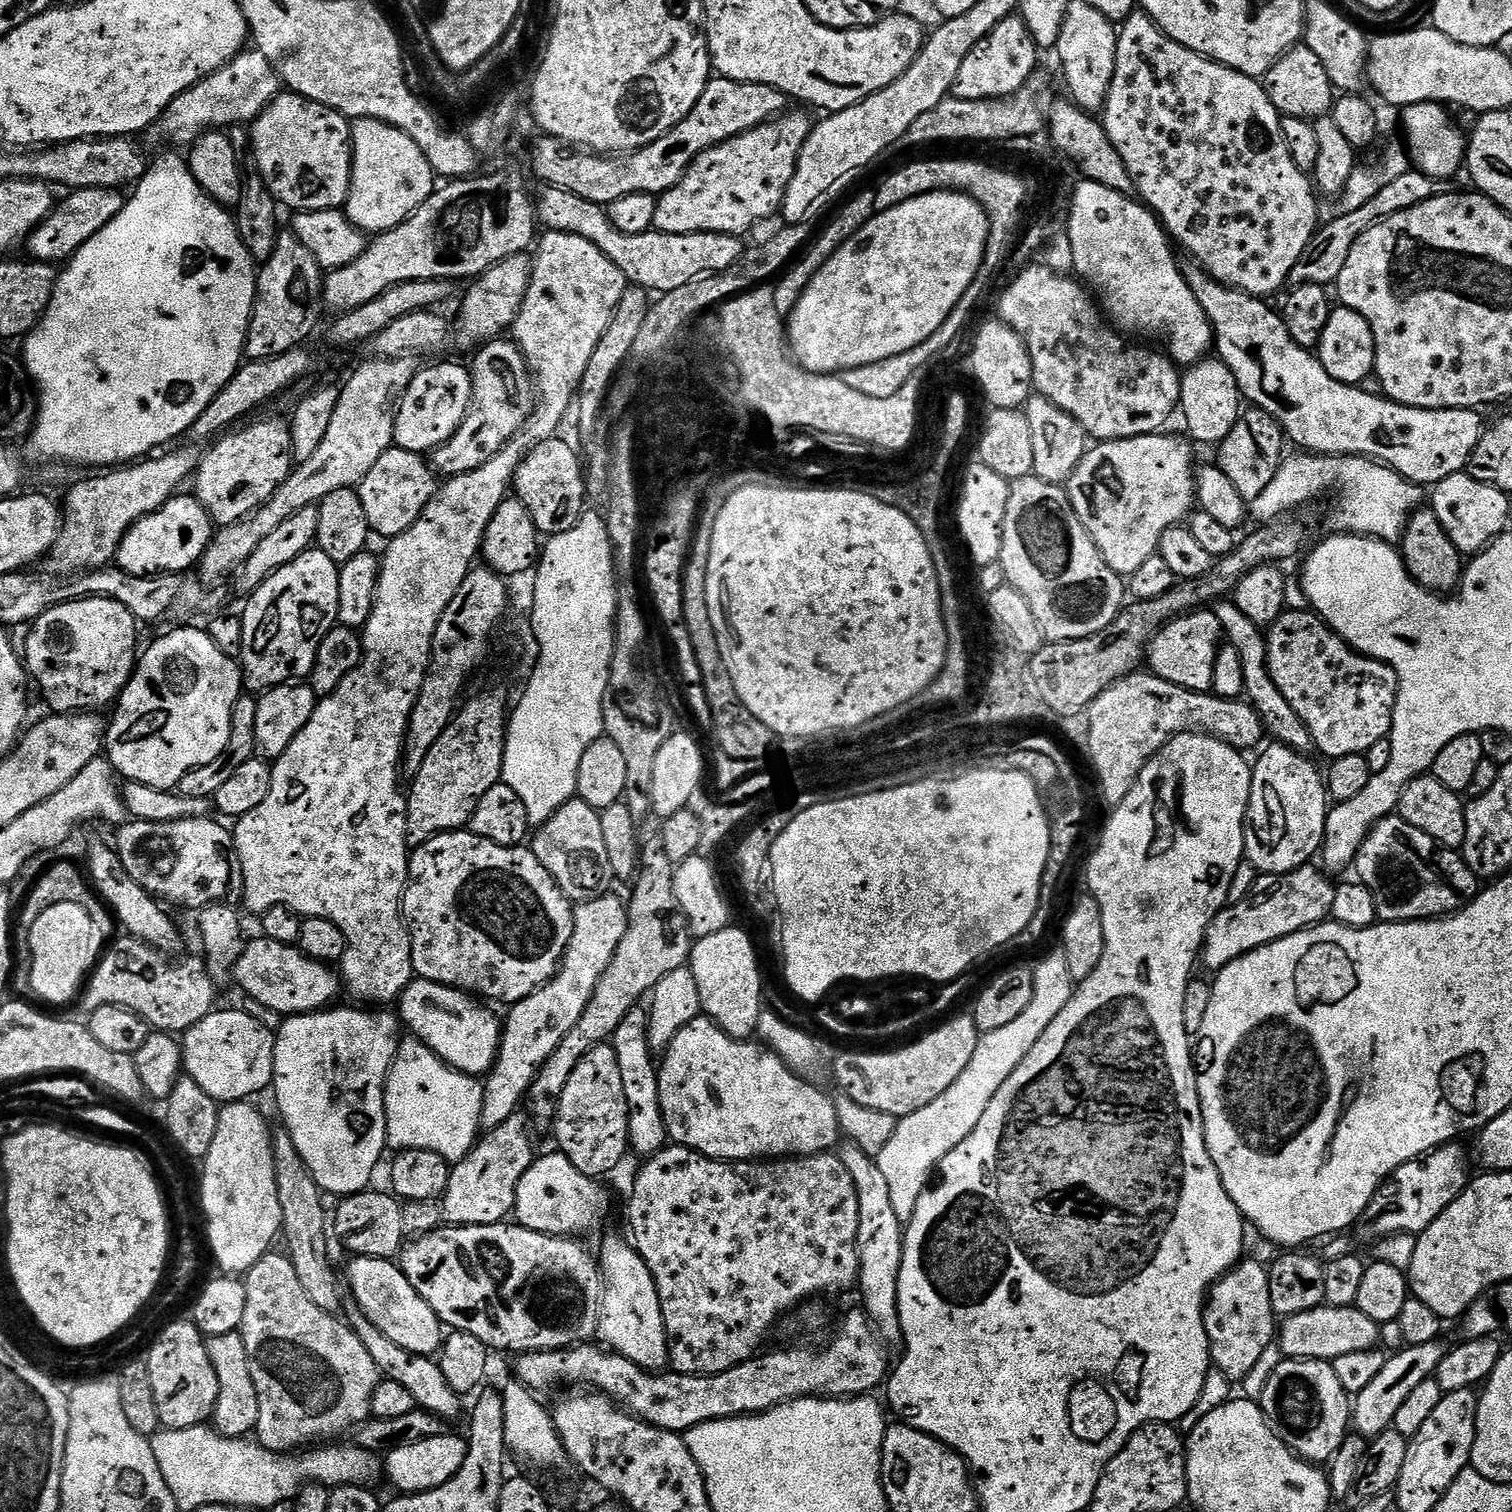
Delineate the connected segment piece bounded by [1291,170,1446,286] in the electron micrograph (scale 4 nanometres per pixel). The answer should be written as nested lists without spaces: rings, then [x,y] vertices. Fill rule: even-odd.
[[[1415,170],[1402,174],[1354,213],[1341,211],[1333,215],[1332,219],[1317,231],[1314,247],[1292,271],[1291,283],[1296,286],[1301,284],[1335,285],[1338,274],[1342,274],[1342,266],[1346,266],[1346,258],[1350,258],[1350,250],[1354,250],[1354,242],[1358,242],[1358,238],[1362,238],[1366,230],[1370,230],[1374,225],[1382,223],[1386,218],[1402,210],[1410,210],[1422,202],[1433,200],[1435,196],[1443,196],[1445,192],[1445,185],[1441,181],[1430,178],[1426,174]]]

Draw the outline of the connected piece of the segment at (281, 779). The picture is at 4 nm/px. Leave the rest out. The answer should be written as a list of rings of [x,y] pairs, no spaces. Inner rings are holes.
[[[545,231],[542,239],[539,241],[539,248],[540,253],[534,256],[532,263],[532,277],[528,283],[528,290],[524,295],[524,302],[520,307],[520,313],[516,316],[515,324],[510,329],[511,335],[514,337],[514,343],[520,348],[520,352],[524,355],[524,360],[528,363],[528,371],[534,377],[534,388],[538,393],[538,403],[535,405],[534,411],[529,415],[528,423],[517,432],[515,438],[492,458],[486,466],[470,474],[451,477],[445,483],[448,485],[445,488],[443,485],[437,491],[435,499],[428,504],[426,510],[417,518],[414,526],[410,526],[410,530],[393,536],[387,541],[388,549],[385,550],[384,556],[381,555],[379,557],[380,577],[376,587],[374,606],[372,607],[370,618],[364,623],[362,629],[364,656],[360,659],[360,665],[350,674],[346,674],[346,678],[342,678],[342,682],[329,696],[323,697],[317,703],[310,722],[306,722],[306,726],[298,734],[298,738],[294,738],[294,742],[290,742],[288,749],[272,764],[270,794],[266,794],[266,799],[262,802],[262,806],[258,806],[255,810],[250,810],[250,814],[241,816],[235,821],[234,860],[238,865],[239,879],[240,876],[244,879],[245,906],[250,911],[256,912],[255,914],[263,914],[263,912],[270,910],[274,906],[286,906],[292,912],[297,912],[302,918],[322,918],[323,920],[334,922],[334,926],[338,926],[338,930],[342,930],[344,935],[344,956],[338,962],[338,972],[342,977],[343,991],[345,993],[349,992],[356,999],[353,1001],[363,1002],[368,1006],[388,1006],[391,1000],[392,1003],[399,1001],[400,996],[414,979],[412,970],[412,938],[408,934],[407,923],[402,919],[404,889],[408,886],[408,862],[410,859],[410,845],[408,843],[408,831],[406,830],[408,801],[403,791],[396,792],[396,787],[400,784],[404,735],[408,729],[410,714],[414,710],[414,702],[422,690],[422,682],[428,673],[428,663],[432,657],[434,630],[438,630],[438,622],[442,618],[446,606],[450,606],[454,594],[458,594],[462,582],[468,577],[468,573],[472,571],[477,563],[478,557],[482,552],[486,530],[490,526],[494,514],[502,506],[502,502],[509,499],[510,489],[513,487],[516,471],[520,463],[527,459],[537,446],[553,439],[559,433],[556,431],[559,430],[560,423],[564,420],[564,415],[567,412],[569,415],[570,409],[573,407],[578,395],[582,374],[586,374],[586,366],[590,366],[590,358],[594,358],[594,350],[598,346],[598,342],[602,342],[602,338],[606,334],[606,330],[610,326],[610,322],[614,318],[614,314],[618,310],[618,306],[622,302],[626,291],[626,281],[622,270],[618,270],[618,266],[614,266],[614,262],[610,262],[610,258],[606,258],[606,254],[602,254],[602,250],[598,250],[590,242],[586,242],[585,239],[562,234],[561,232]]]

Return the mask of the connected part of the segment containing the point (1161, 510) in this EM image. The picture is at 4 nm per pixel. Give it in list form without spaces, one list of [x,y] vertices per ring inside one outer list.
[[[1153,434],[1150,436],[1135,436],[1134,438],[1130,438],[1129,440],[1106,440],[1106,441],[1097,443],[1095,446],[1089,447],[1088,451],[1084,453],[1082,462],[1080,463],[1080,465],[1077,466],[1072,477],[1070,477],[1068,479],[1068,481],[1066,482],[1066,491],[1068,494],[1068,500],[1072,503],[1072,509],[1074,510],[1074,514],[1078,514],[1078,522],[1082,522],[1082,526],[1086,526],[1086,534],[1090,534],[1090,538],[1094,542],[1094,546],[1098,546],[1098,550],[1102,554],[1102,558],[1106,558],[1106,562],[1110,566],[1110,570],[1114,570],[1116,573],[1119,574],[1119,576],[1121,576],[1121,578],[1131,578],[1131,576],[1134,574],[1134,572],[1136,570],[1138,570],[1138,568],[1140,566],[1142,566],[1142,564],[1144,562],[1146,562],[1146,560],[1148,558],[1150,558],[1151,556],[1157,555],[1157,552],[1158,552],[1158,549],[1160,546],[1160,539],[1162,538],[1162,534],[1168,528],[1177,527],[1177,525],[1179,525],[1181,523],[1181,521],[1183,521],[1180,519],[1182,519],[1184,515],[1185,515],[1184,516],[1184,519],[1185,519],[1185,517],[1187,517],[1189,515],[1189,513],[1191,513],[1193,511],[1194,505],[1196,504],[1196,493],[1198,491],[1198,480],[1197,480],[1197,477],[1194,475],[1194,468],[1193,468],[1193,472],[1192,472],[1192,452],[1190,449],[1187,448],[1186,445],[1183,444],[1182,441],[1175,440],[1175,438],[1172,436],[1164,436],[1164,435],[1165,434]]]

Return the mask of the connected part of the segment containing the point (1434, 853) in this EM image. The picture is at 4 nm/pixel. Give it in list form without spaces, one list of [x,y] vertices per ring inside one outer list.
[[[1393,814],[1384,820],[1379,820],[1379,822],[1372,827],[1372,833],[1366,838],[1366,842],[1362,842],[1362,850],[1356,855],[1354,872],[1360,875],[1357,876],[1359,883],[1366,885],[1370,890],[1370,894],[1374,894],[1374,906],[1376,907],[1377,917],[1379,917],[1381,921],[1390,924],[1407,924],[1414,920],[1435,920],[1437,918],[1450,916],[1453,912],[1458,912],[1461,908],[1466,907],[1466,905],[1480,893],[1482,887],[1481,877],[1473,874],[1470,870],[1470,866],[1465,862],[1463,855],[1461,855],[1459,851],[1440,847],[1434,838],[1430,838],[1430,834],[1422,834],[1422,830],[1410,826],[1410,822],[1406,822],[1399,814]]]

